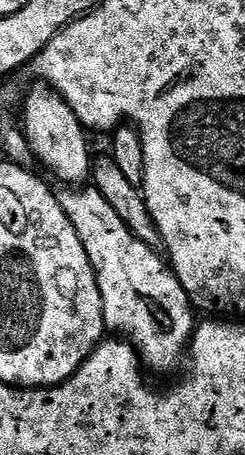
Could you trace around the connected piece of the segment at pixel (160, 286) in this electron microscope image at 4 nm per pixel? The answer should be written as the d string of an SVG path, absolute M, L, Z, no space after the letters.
M67 186L62 191L58 193L61 210L73 222L73 230L77 230L77 238L81 238L81 246L85 246L85 254L95 268L104 325L134 344L142 367L148 371L169 372L182 360L184 363L197 327L197 312L164 257L131 233L94 186L78 190Z

